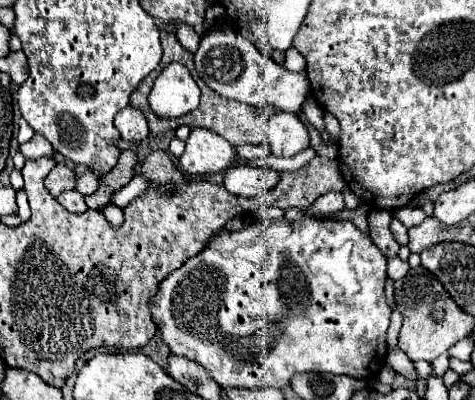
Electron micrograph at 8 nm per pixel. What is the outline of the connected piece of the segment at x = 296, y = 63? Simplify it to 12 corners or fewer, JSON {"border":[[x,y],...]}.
{"border":[[296,48],[286,50],[288,70],[302,72],[306,60]]}

